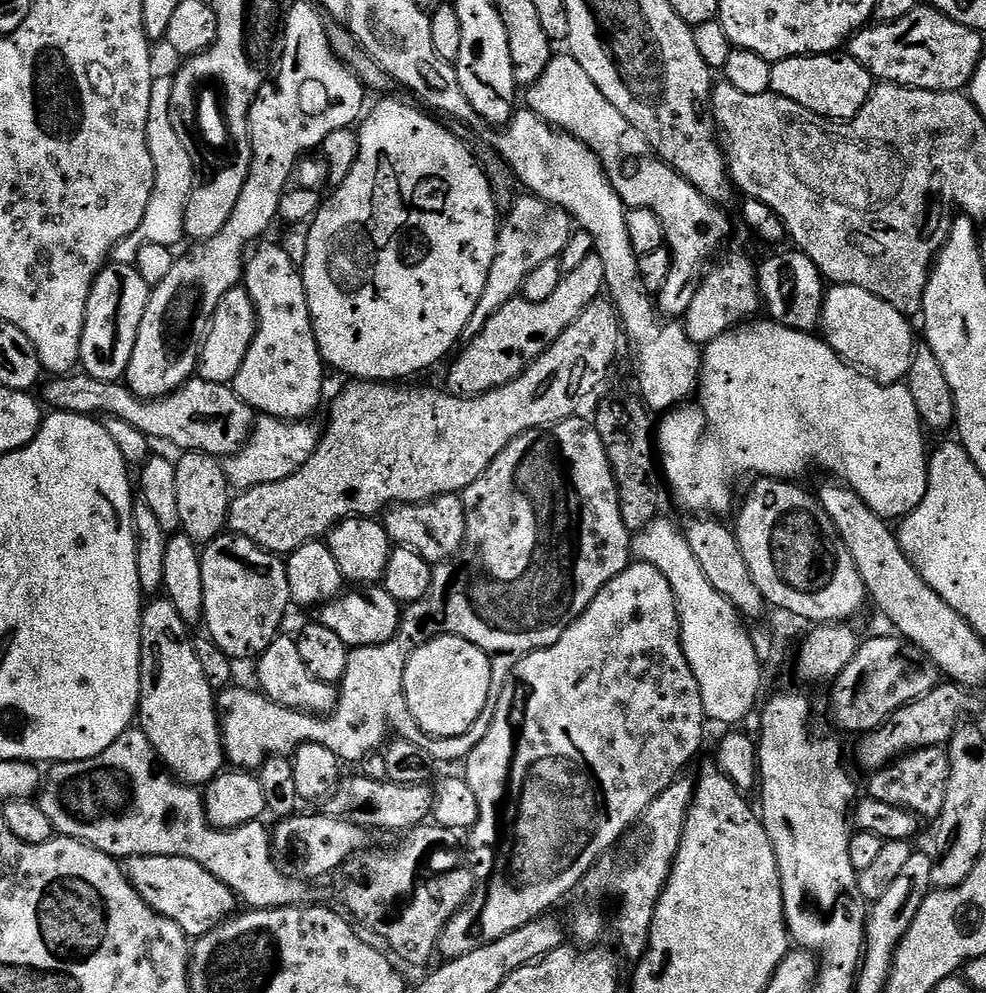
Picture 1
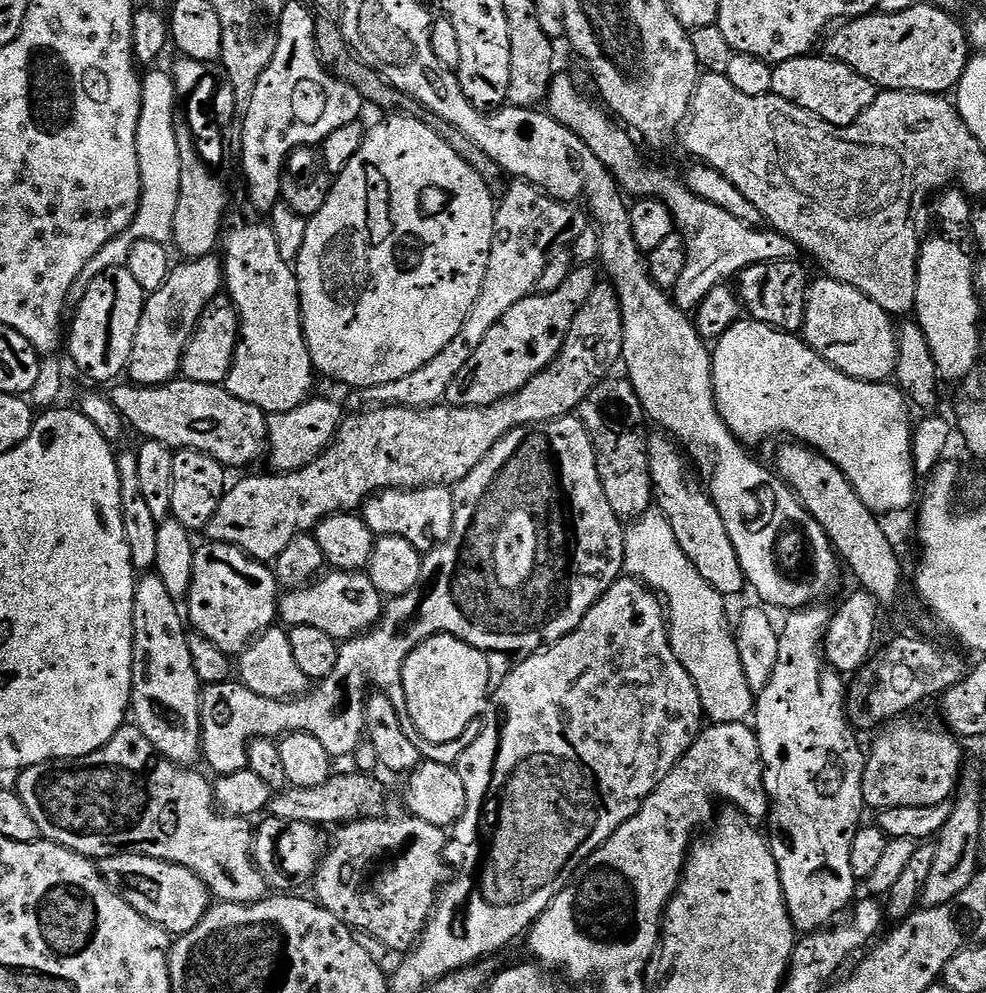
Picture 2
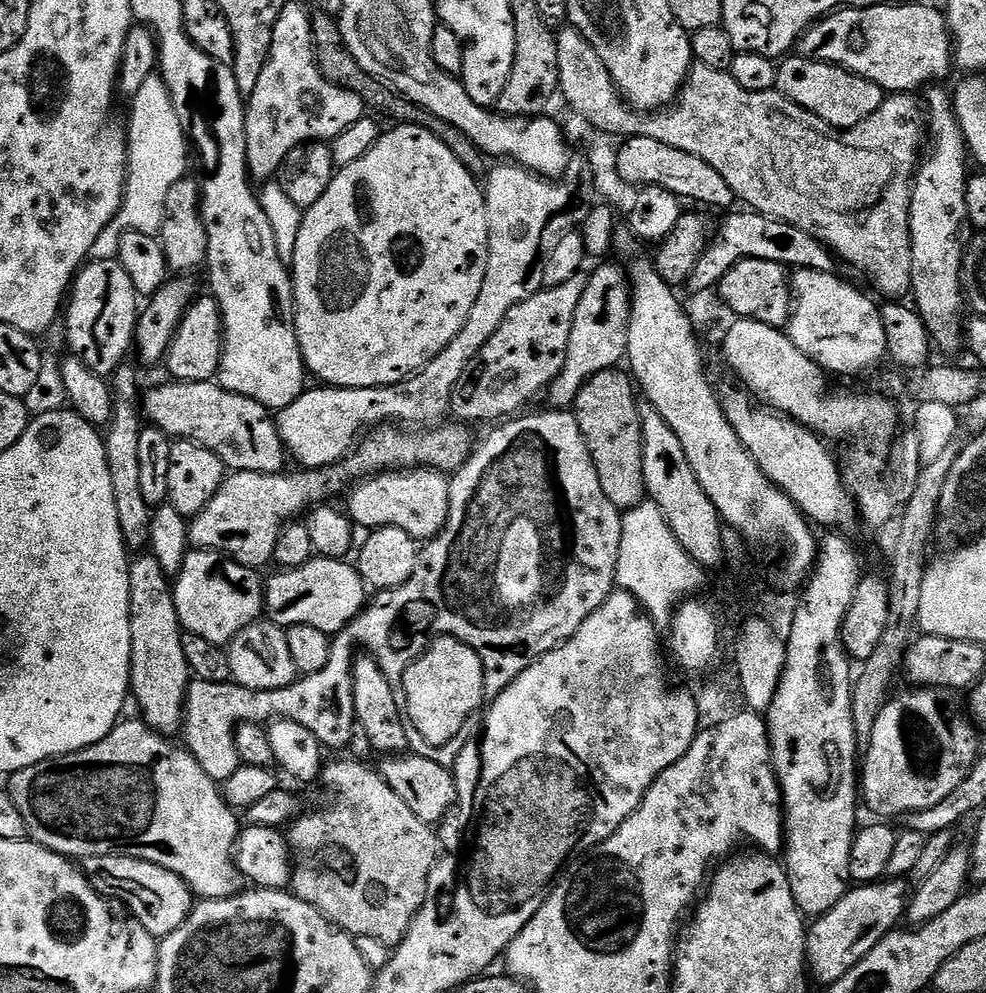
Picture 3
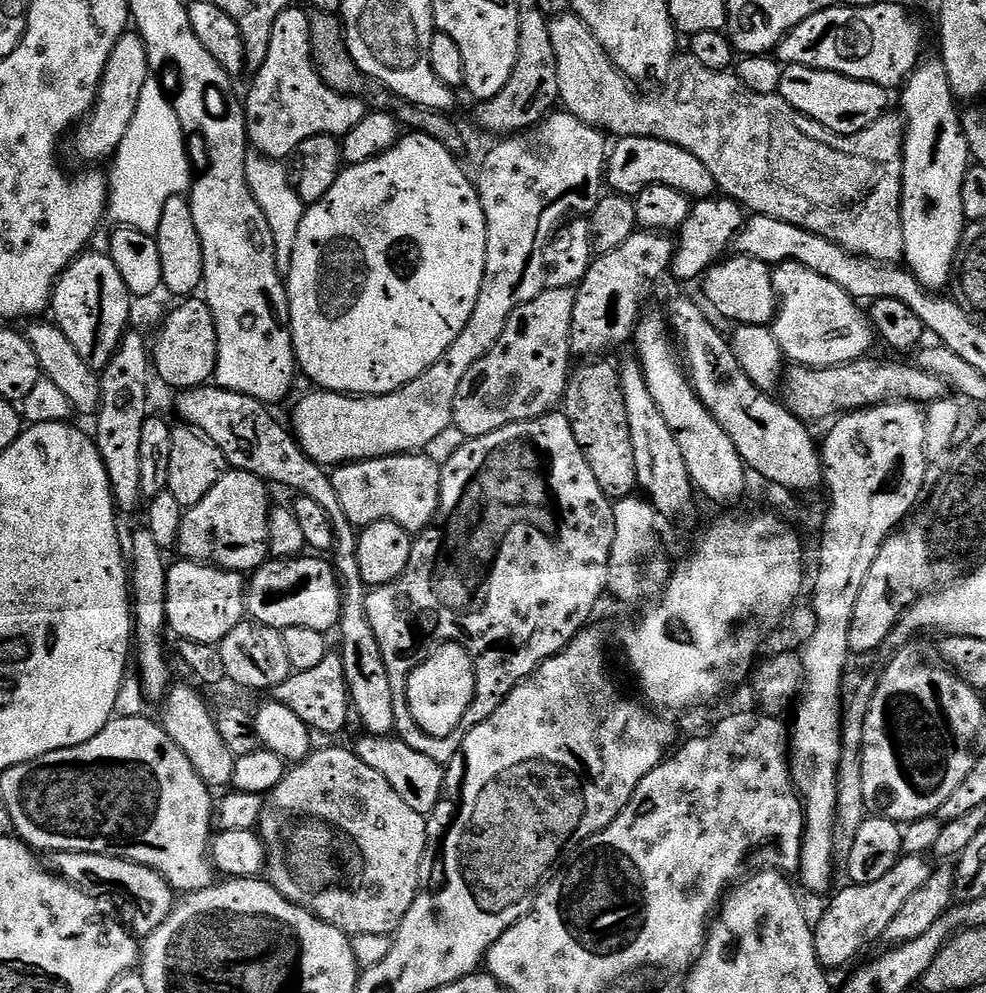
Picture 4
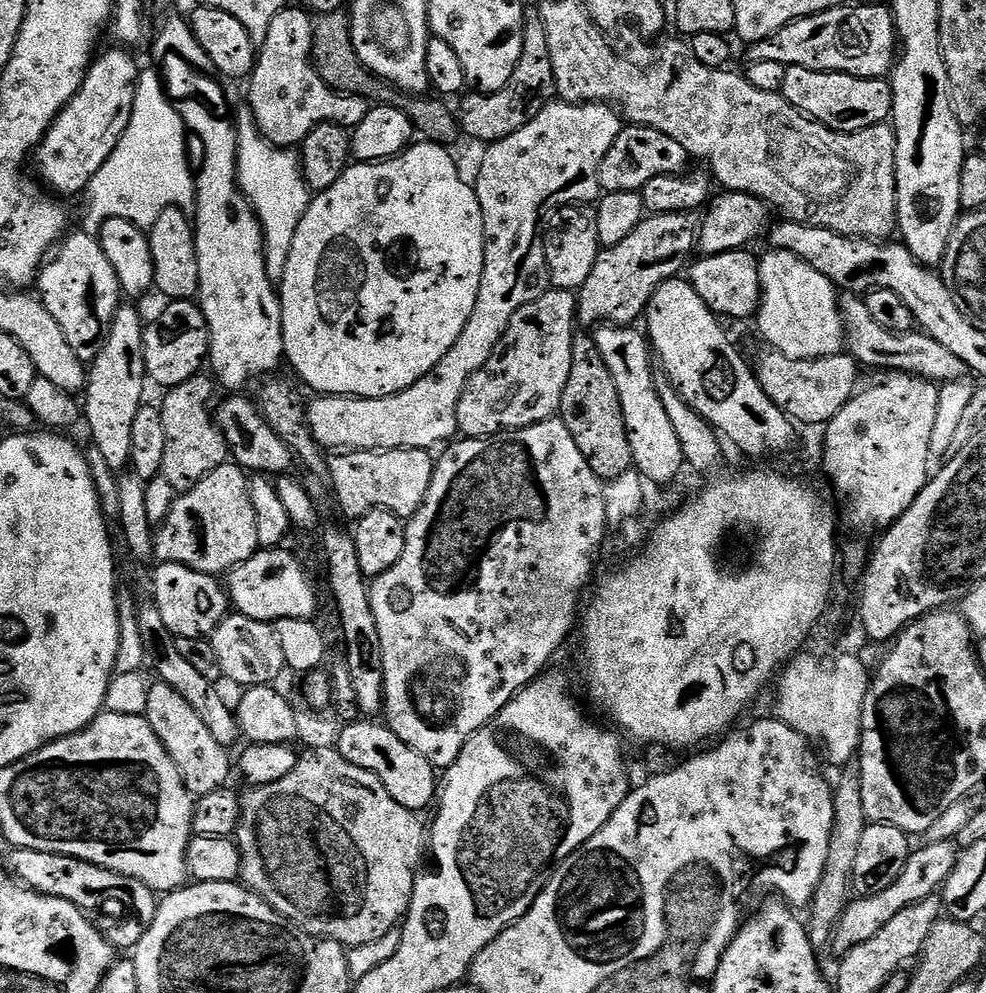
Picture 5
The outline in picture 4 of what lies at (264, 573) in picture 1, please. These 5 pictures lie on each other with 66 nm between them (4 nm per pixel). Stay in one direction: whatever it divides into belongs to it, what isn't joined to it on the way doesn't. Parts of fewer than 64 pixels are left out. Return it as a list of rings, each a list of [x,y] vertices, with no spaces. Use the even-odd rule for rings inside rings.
[[[177,559],[177,564],[167,569],[164,578],[164,605],[166,606],[167,627],[180,635],[181,641],[193,640],[199,644],[219,645],[226,634],[238,626],[246,616],[246,580],[239,572],[201,564],[198,560]]]

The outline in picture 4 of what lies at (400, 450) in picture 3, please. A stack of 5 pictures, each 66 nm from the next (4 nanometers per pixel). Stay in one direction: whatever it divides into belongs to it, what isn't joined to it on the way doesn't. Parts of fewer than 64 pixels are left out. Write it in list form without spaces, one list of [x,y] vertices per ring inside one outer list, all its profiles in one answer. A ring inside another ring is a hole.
[[[229,470],[220,475],[209,492],[197,504],[183,509],[176,530],[176,548],[185,560],[198,560],[217,568],[227,568],[229,572],[250,574],[265,560],[269,559],[268,550],[268,504],[269,485],[257,478],[252,472]]]

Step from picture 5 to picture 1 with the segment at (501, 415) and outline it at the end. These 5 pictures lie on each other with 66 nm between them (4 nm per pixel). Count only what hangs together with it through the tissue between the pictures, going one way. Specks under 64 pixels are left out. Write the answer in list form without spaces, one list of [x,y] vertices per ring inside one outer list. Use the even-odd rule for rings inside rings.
[[[591,255],[573,272],[565,272],[558,290],[546,298],[546,302],[530,302],[517,298],[506,302],[482,326],[477,336],[471,337],[459,349],[460,354],[448,372],[447,391],[453,396],[481,396],[495,388],[506,386],[518,378],[529,364],[533,364],[540,355],[574,323],[595,300],[601,299],[605,291],[606,270],[602,258]]]

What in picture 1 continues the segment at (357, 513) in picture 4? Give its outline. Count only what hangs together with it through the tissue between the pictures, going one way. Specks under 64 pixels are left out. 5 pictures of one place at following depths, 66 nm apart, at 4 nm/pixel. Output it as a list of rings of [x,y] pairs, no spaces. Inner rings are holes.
[[[459,495],[436,496],[423,504],[398,504],[383,513],[382,523],[393,545],[409,548],[435,566],[452,559],[466,534],[464,502]]]

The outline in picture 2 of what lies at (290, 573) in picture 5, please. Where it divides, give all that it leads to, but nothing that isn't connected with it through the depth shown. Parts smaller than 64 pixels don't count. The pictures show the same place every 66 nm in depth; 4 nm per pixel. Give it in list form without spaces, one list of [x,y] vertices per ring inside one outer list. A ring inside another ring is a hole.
[[[328,570],[315,582],[285,591],[280,597],[278,616],[281,621],[285,620],[285,625],[293,628],[318,626],[318,630],[326,630],[330,638],[338,642],[347,642],[375,628],[384,614],[385,607],[385,597],[381,596],[378,586],[374,586],[367,571]]]

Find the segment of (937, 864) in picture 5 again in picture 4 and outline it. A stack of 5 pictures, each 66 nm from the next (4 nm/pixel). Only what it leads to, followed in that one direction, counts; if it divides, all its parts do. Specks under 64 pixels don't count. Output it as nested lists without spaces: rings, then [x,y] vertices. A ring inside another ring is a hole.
[[[901,856],[894,870],[886,874],[879,882],[869,884],[849,883],[836,898],[832,905],[824,912],[820,921],[815,921],[816,956],[820,960],[820,967],[825,970],[844,968],[855,956],[863,954],[867,948],[884,940],[890,922],[894,922],[902,906],[906,906],[917,890],[922,890],[926,882],[934,874],[934,868],[927,864],[924,856]]]

